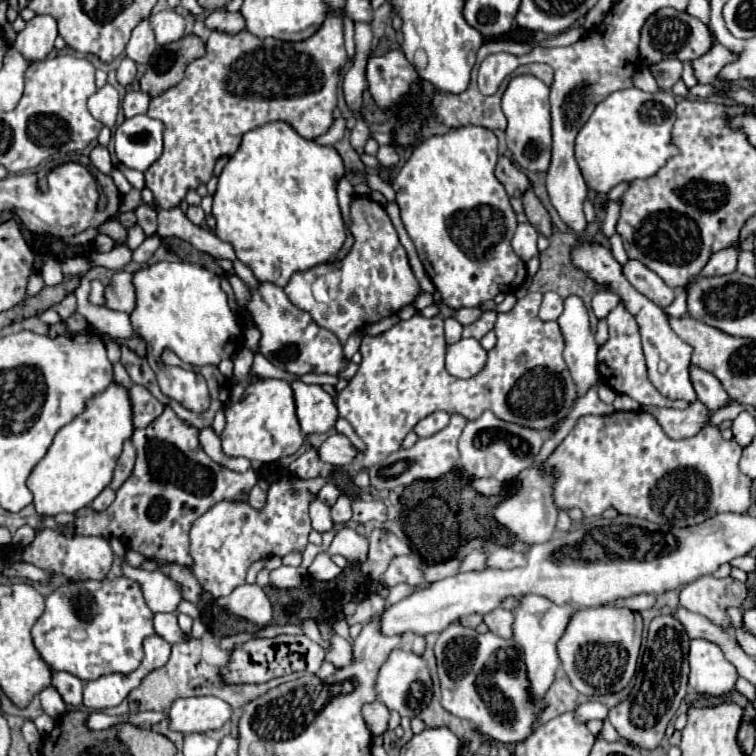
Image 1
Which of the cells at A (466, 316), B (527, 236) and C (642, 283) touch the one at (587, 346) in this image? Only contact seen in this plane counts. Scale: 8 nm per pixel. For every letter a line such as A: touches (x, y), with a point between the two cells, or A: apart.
A: apart
B: apart
C: apart

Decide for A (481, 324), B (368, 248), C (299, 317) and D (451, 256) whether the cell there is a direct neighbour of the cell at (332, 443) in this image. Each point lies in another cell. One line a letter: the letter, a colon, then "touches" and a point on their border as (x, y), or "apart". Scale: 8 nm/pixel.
A: apart
B: apart
C: apart
D: apart

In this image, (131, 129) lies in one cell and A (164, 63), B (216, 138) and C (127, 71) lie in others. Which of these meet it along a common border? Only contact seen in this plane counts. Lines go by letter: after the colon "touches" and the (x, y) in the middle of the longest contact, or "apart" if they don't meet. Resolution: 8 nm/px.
A: apart
B: touches (162, 140)
C: apart

